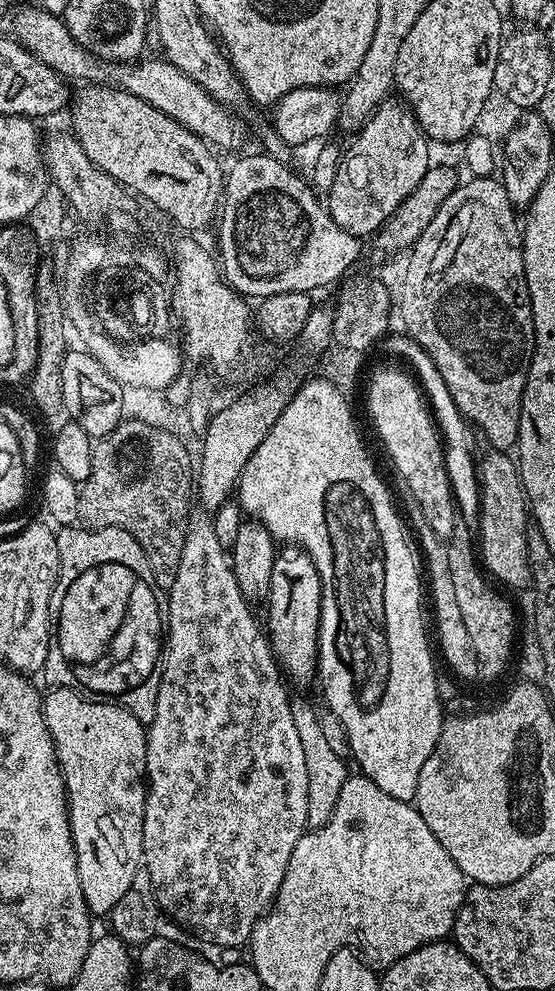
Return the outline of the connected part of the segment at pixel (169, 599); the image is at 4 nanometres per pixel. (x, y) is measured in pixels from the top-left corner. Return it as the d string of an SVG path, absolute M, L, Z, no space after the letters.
M193 514L188 518L188 537L186 546L182 546L182 562L178 562L178 578L174 578L174 586L166 596L166 651L162 656L162 667L160 670L160 685L158 686L158 702L154 710L154 722L147 725L146 735L148 745L146 746L146 795L144 798L144 858L142 867L150 872L150 879L153 882L154 894L157 898L159 911L169 916L176 924L221 944L224 948L236 948L239 944L247 945L252 938L254 926L260 921L260 917L269 911L273 900L276 899L278 890L282 886L282 878L286 874L286 866L290 862L290 854L294 854L294 846L298 846L298 838L302 838L308 828L308 783L306 782L306 754L302 750L302 742L298 738L298 726L294 726L294 714L290 703L290 695L284 689L285 681L282 679L280 666L272 654L272 646L268 642L265 629L252 617L249 601L245 600L242 590L238 590L238 582L232 573L229 553L220 545L214 534L212 516L208 514Z

